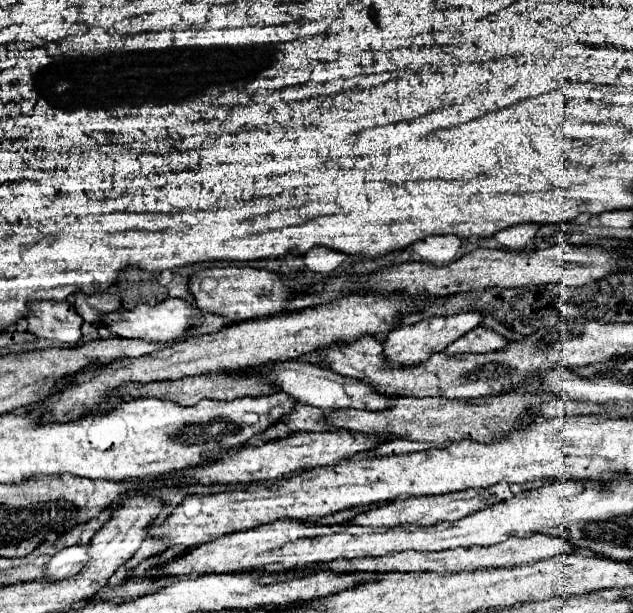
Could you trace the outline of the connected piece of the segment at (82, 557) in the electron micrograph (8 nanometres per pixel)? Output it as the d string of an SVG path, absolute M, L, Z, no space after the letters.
M76 545L66 547L50 557L50 561L44 569L44 579L50 579L50 581L68 579L68 577L76 575L86 563L88 563L88 555L82 547L76 547Z

